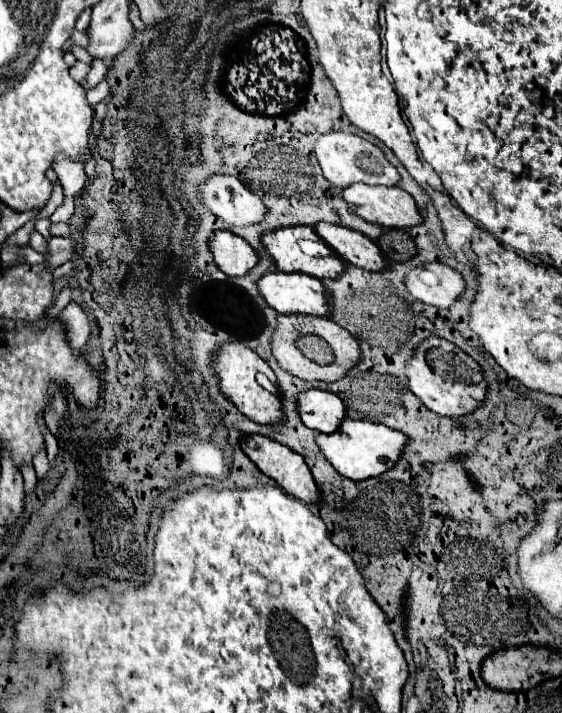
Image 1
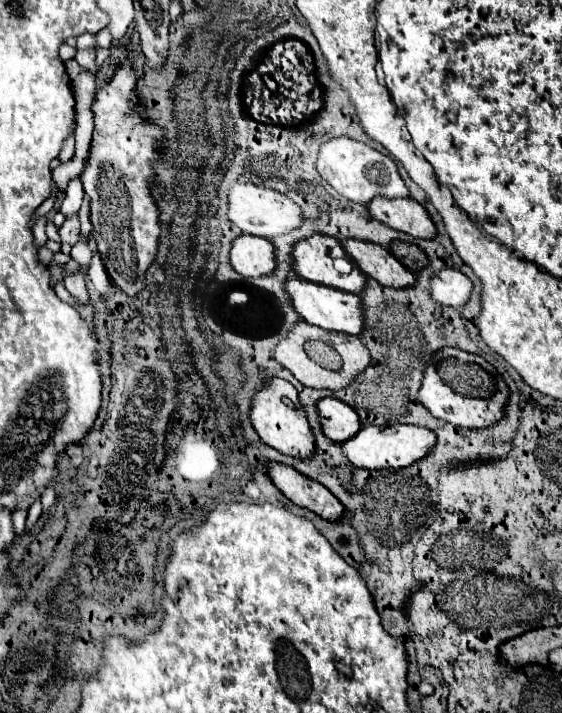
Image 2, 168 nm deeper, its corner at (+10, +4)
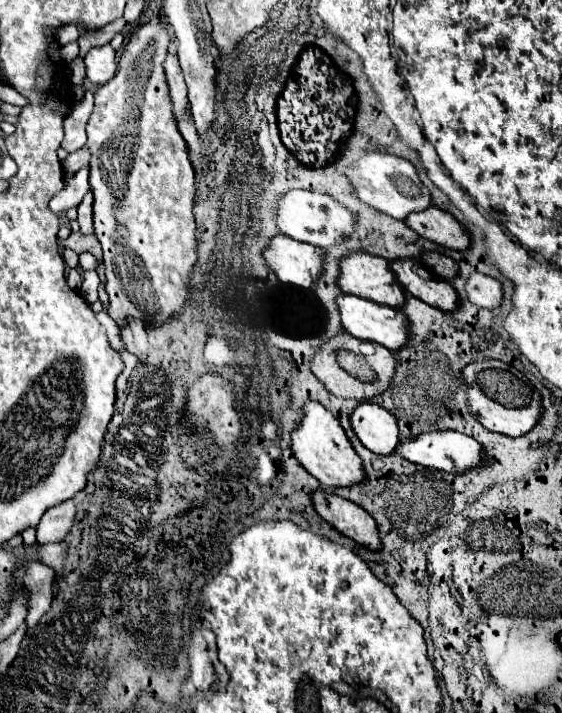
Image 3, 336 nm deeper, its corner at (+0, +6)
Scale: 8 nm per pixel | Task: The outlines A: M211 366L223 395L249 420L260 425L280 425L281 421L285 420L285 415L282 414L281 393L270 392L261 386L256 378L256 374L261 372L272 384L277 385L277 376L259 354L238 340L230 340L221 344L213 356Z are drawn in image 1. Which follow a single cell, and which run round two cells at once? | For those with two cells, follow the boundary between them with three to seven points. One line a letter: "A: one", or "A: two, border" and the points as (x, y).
A: one

